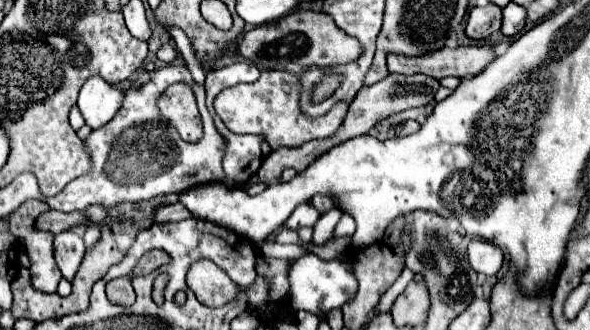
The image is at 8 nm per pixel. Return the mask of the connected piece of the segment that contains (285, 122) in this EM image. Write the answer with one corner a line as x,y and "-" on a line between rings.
267,69
251,85
235,85
225,89
215,99
215,111
229,131
235,134
263,133
271,149
279,147
299,147
311,139
323,139
333,135
347,113
345,103
337,103
327,115
319,119
307,119
299,109
299,77
279,69

